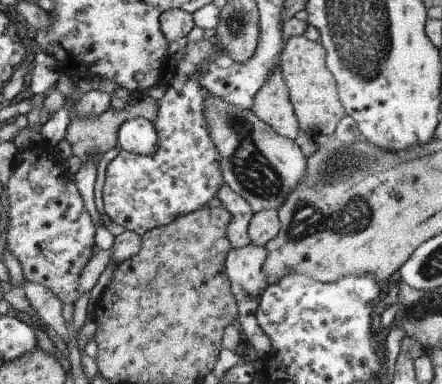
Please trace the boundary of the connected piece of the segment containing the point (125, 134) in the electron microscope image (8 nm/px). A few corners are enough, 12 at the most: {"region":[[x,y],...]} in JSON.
{"region":[[128,119],[118,129],[125,151],[152,156],[158,134],[150,119]]}

